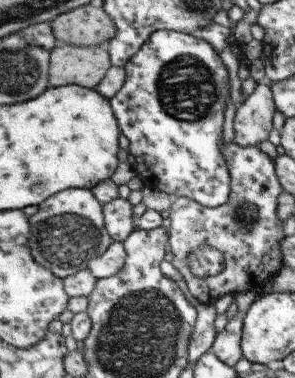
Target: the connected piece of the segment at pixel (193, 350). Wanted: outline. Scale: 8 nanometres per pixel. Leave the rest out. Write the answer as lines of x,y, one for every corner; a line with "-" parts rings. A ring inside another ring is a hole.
213,304
197,307
197,322
195,322
195,328
191,331
191,338
189,338
187,343
189,362
193,362
203,353
207,353
207,350
212,345
216,335
213,329
213,319
215,316

